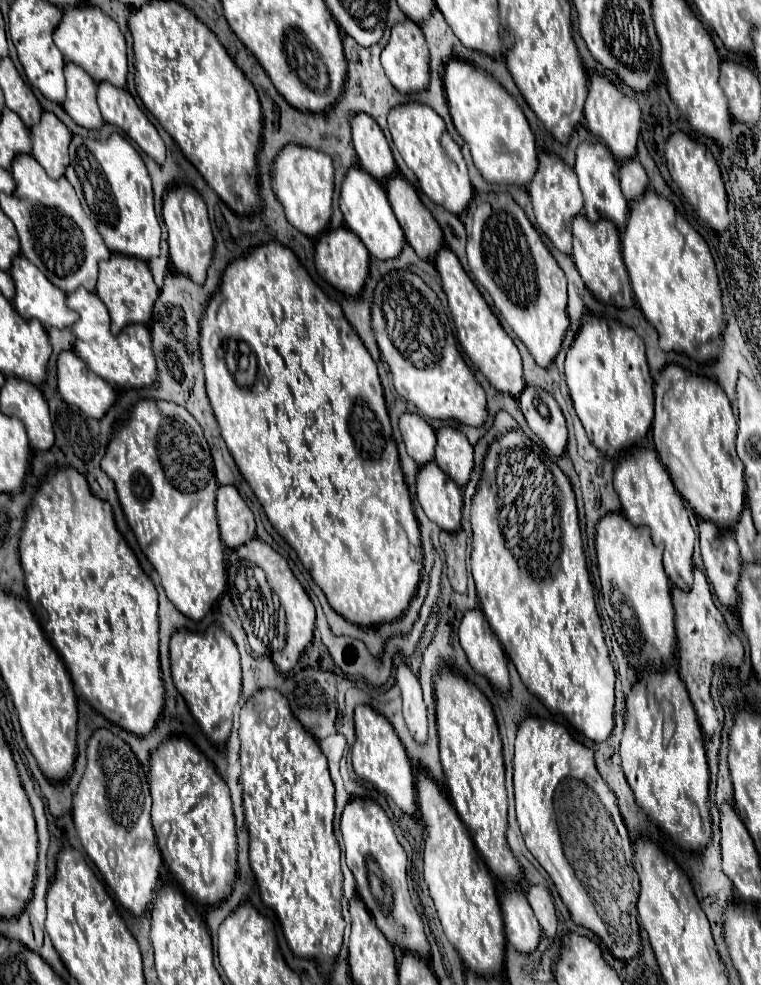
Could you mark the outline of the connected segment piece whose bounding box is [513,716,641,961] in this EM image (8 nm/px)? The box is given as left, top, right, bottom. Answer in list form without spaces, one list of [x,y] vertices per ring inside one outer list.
[[[530,716],[524,720],[517,729],[515,739],[515,761],[513,761],[513,781],[515,781],[515,805],[517,805],[517,821],[521,827],[521,833],[525,837],[525,845],[531,851],[531,855],[541,863],[541,867],[549,873],[553,879],[561,899],[565,901],[567,909],[571,911],[571,917],[575,923],[591,929],[595,935],[603,939],[603,943],[613,951],[613,955],[621,961],[633,959],[641,949],[639,931],[629,933],[629,939],[625,945],[617,945],[613,935],[609,933],[607,925],[597,915],[585,887],[577,879],[573,867],[565,859],[563,843],[559,835],[559,827],[555,821],[555,791],[567,777],[583,781],[583,785],[591,785],[595,789],[595,805],[603,805],[603,819],[621,819],[617,809],[617,799],[607,787],[607,783],[601,779],[597,767],[595,767],[595,755],[591,749],[575,741],[564,724],[554,720],[538,720],[541,725],[532,725],[534,719]]]

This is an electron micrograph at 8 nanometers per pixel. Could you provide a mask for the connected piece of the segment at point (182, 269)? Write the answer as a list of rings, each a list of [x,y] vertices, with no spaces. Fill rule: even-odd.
[[[181,185],[171,191],[167,191],[165,201],[163,201],[163,221],[169,233],[169,257],[175,265],[175,269],[183,275],[189,275],[195,283],[205,281],[207,267],[211,263],[211,253],[213,253],[213,233],[211,233],[211,223],[209,223],[209,213],[205,207],[205,201],[193,187]]]

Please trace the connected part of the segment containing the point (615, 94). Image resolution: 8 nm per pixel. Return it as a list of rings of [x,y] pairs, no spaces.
[[[591,73],[589,75],[589,95],[585,101],[585,121],[587,129],[601,137],[601,141],[611,149],[611,153],[623,161],[635,155],[637,139],[639,139],[639,129],[641,129],[641,109],[635,99],[625,97],[615,83],[611,83],[605,75],[601,73]]]

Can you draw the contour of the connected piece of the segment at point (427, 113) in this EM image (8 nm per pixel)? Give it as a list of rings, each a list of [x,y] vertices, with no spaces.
[[[407,103],[401,107],[393,107],[387,123],[397,151],[405,159],[407,167],[417,175],[423,193],[433,203],[445,207],[449,213],[463,213],[463,209],[473,197],[473,187],[467,175],[467,165],[461,155],[461,149],[449,135],[443,119],[423,103]]]

